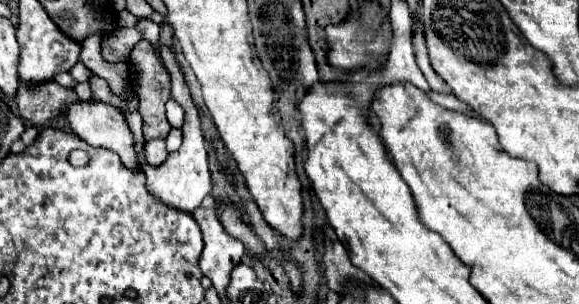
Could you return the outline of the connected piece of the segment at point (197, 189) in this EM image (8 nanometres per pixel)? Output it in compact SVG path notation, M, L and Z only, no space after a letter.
M161 46L161 56L165 60L165 66L167 70L171 72L171 96L183 106L185 110L185 124L183 124L183 144L177 152L169 154L167 162L161 164L159 168L153 168L149 166L146 161L144 144L145 139L142 132L142 118L139 112L129 112L125 114L125 120L135 140L135 149L139 154L139 160L141 160L143 172L145 172L145 178L147 178L147 190L153 198L157 198L159 202L163 202L165 206L171 206L171 208L177 208L177 210L183 210L183 212L191 212L195 206L199 208L201 202L211 194L213 190L213 180L211 180L211 172L209 172L209 164L207 164L207 150L205 150L205 138L203 138L203 132L201 132L201 120L199 120L199 114L197 114L197 108L193 104L193 98L191 98L191 92L189 92L189 86L179 70L179 66L175 64L175 56Z

